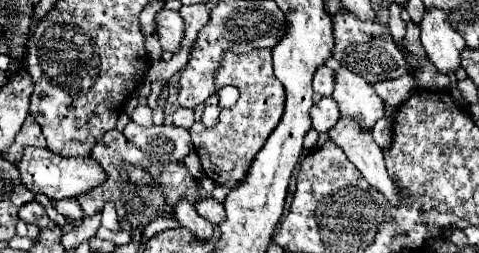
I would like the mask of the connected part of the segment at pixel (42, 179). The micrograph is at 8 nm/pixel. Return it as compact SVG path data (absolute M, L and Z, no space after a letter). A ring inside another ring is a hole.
M26 146L22 160L16 166L22 184L34 194L44 194L50 200L76 198L78 194L84 194L84 190L98 186L98 182L106 178L102 166L98 166L98 162L92 158L64 158L50 152L48 148L36 148L36 146Z

